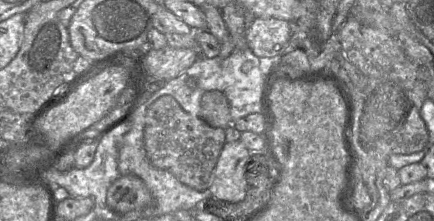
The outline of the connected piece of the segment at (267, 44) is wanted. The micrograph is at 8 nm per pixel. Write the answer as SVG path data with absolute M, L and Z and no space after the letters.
M254 18L246 32L248 48L258 58L282 57L282 50L287 46L290 37L290 23L277 18Z

